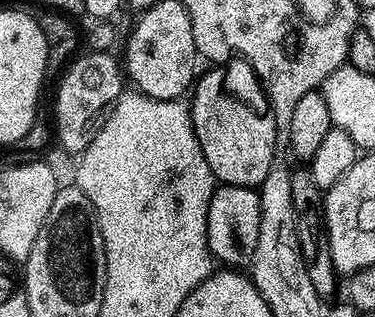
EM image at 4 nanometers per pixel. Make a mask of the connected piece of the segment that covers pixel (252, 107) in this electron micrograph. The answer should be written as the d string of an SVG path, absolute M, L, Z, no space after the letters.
M219 65L212 66L198 76L189 95L191 120L209 161L209 169L220 184L258 189L272 164L275 141L275 118L270 107L259 103L246 103L227 88L227 75Z

